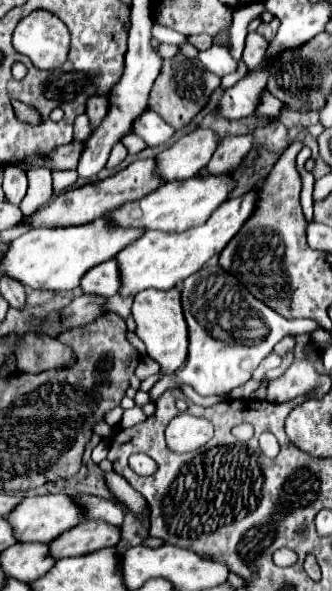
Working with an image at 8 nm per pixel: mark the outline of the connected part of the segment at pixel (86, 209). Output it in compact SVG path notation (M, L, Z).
M154 158L136 160L128 168L120 170L118 174L114 174L114 176L110 176L106 180L100 180L100 182L94 182L94 184L86 184L82 188L72 188L72 190L56 196L48 206L40 208L38 212L34 212L30 218L24 218L24 220L28 220L28 224L32 228L40 228L40 226L56 228L56 226L88 224L88 222L92 222L96 218L106 216L108 212L120 208L126 202L134 202L134 200L144 198L152 190L160 188L162 184L164 184L164 178L162 180L158 178L158 174L156 174L156 160Z

